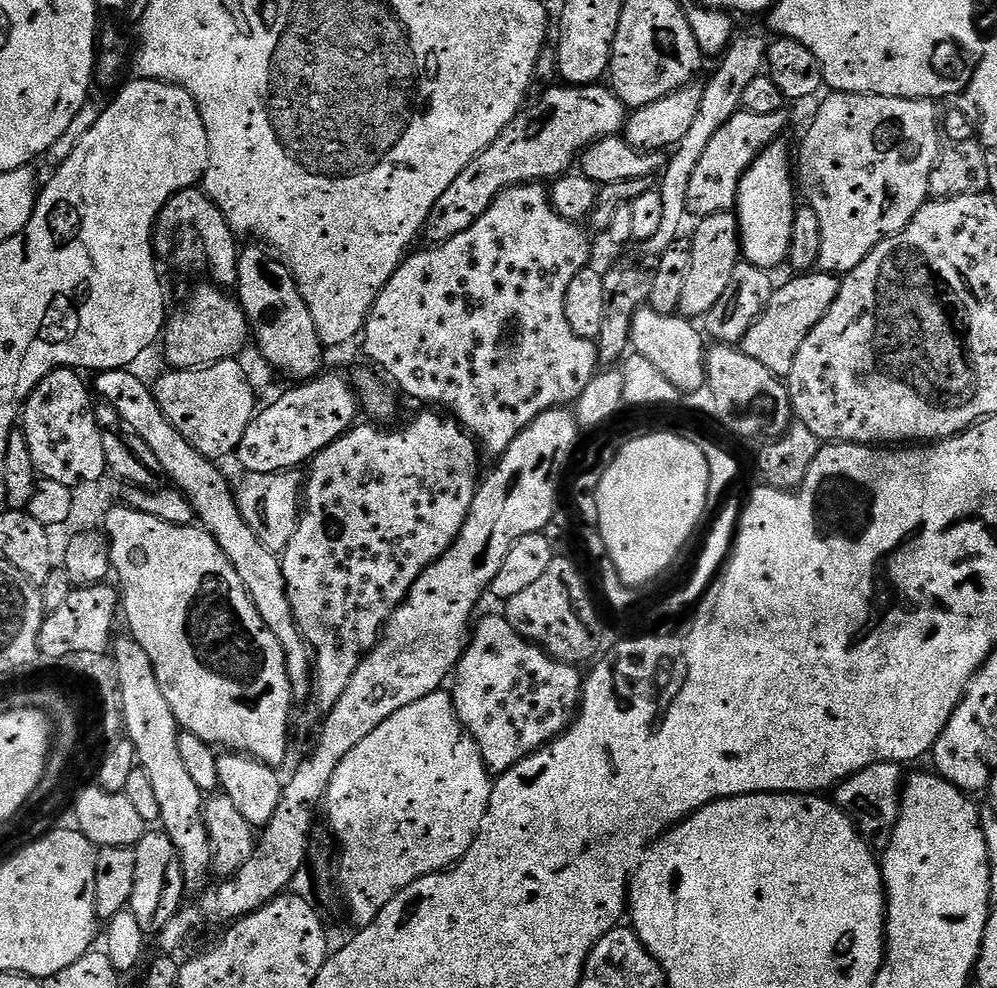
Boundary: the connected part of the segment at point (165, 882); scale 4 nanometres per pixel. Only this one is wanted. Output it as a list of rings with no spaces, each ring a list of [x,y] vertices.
[[[163,830],[145,831],[135,850],[138,863],[134,869],[134,894],[130,898],[128,908],[134,918],[138,918],[138,926],[142,926],[145,937],[156,938],[166,926],[166,922],[170,922],[170,918],[174,918],[174,914],[178,914],[185,903],[186,885],[182,862],[174,842],[170,842]]]

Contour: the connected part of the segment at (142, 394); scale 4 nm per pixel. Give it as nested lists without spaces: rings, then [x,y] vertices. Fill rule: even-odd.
[[[129,369],[99,373],[96,377],[95,393],[105,403],[114,406],[123,422],[153,451],[162,466],[165,477],[171,487],[181,492],[190,502],[199,527],[208,532],[218,542],[218,546],[226,554],[226,558],[238,570],[238,578],[242,578],[242,586],[250,594],[258,614],[262,614],[262,622],[278,638],[282,646],[282,654],[286,654],[286,670],[290,674],[293,701],[306,702],[312,700],[312,681],[314,679],[314,653],[300,633],[298,622],[294,618],[294,610],[290,606],[290,598],[286,590],[286,578],[282,574],[280,556],[272,552],[250,530],[250,526],[240,513],[240,501],[234,488],[228,485],[228,480],[219,472],[213,461],[199,454],[198,450],[186,442],[186,438],[175,430],[161,407],[158,406],[153,389],[148,387]]]

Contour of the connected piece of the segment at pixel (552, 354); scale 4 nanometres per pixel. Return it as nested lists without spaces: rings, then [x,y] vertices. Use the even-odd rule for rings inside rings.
[[[543,183],[519,184],[508,188],[502,194],[498,194],[490,210],[486,210],[486,214],[482,214],[482,218],[478,218],[478,222],[474,222],[470,230],[450,238],[444,244],[425,247],[425,252],[413,251],[401,263],[400,269],[388,279],[386,286],[378,294],[368,320],[364,323],[362,341],[364,340],[365,354],[373,360],[371,363],[385,377],[392,376],[391,383],[397,389],[400,387],[410,399],[429,400],[432,403],[429,405],[443,410],[451,419],[457,420],[487,455],[489,452],[492,458],[503,456],[510,442],[518,438],[520,431],[528,428],[530,422],[537,420],[543,412],[548,412],[551,408],[568,406],[576,401],[582,390],[590,386],[590,378],[598,371],[595,343],[578,338],[578,334],[570,330],[570,322],[566,322],[566,290],[570,290],[574,274],[589,267],[591,260],[588,259],[592,256],[592,244],[588,241],[587,234],[580,228],[583,227],[577,221],[562,218],[554,211],[549,189]]]

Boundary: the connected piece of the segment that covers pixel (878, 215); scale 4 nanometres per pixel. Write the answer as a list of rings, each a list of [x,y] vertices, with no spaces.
[[[832,92],[820,104],[804,141],[800,144],[800,156],[798,152],[798,188],[806,199],[807,207],[818,214],[818,222],[822,230],[822,246],[820,247],[820,259],[818,268],[821,272],[833,274],[847,274],[856,269],[865,258],[875,250],[888,236],[898,234],[914,218],[914,214],[929,199],[928,183],[932,177],[932,171],[936,169],[936,162],[942,151],[942,139],[940,140],[940,124],[936,121],[937,105],[931,100],[903,100],[902,98],[886,98],[885,96],[859,96],[849,92]]]

